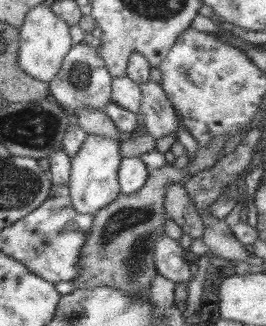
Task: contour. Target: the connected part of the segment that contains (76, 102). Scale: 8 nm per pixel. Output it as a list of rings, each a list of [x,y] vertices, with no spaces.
[[[81,42],[65,57],[58,74],[48,83],[49,99],[62,108],[96,108],[105,110],[111,102],[112,74],[105,67],[105,61],[99,57],[98,50]]]

